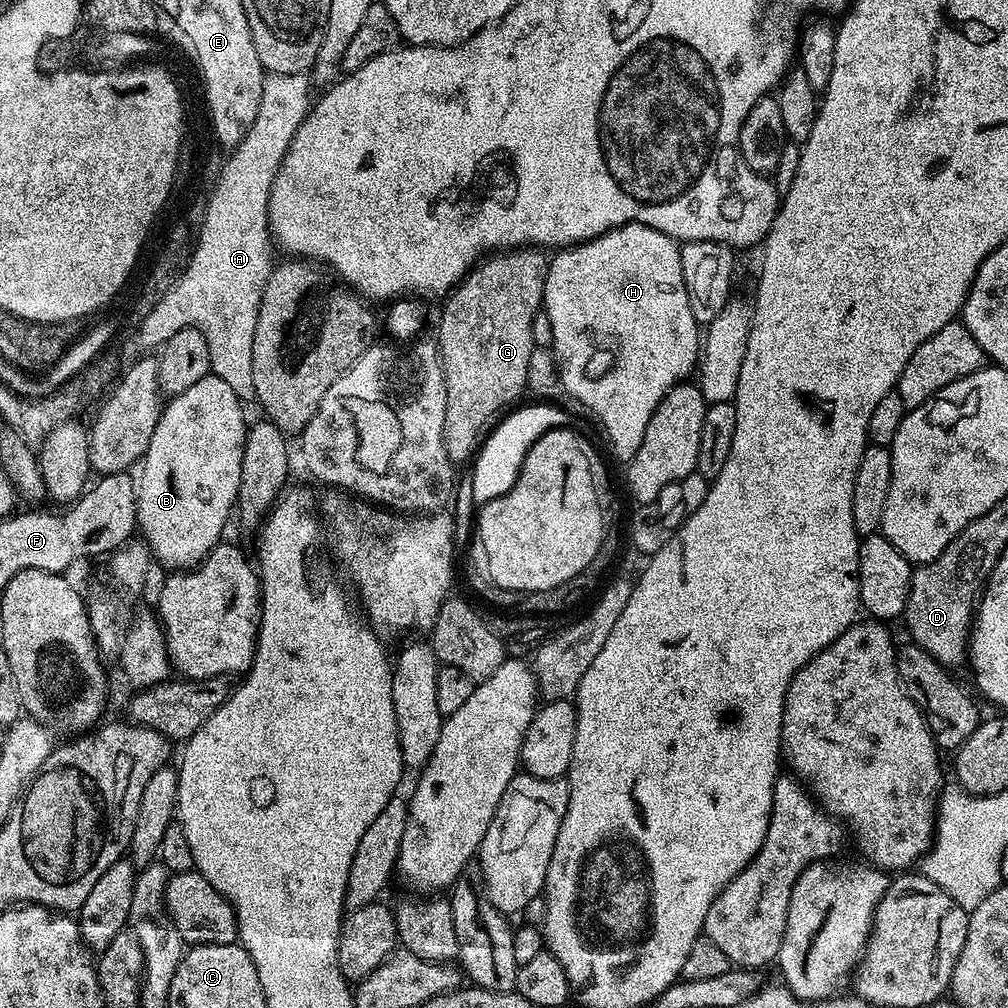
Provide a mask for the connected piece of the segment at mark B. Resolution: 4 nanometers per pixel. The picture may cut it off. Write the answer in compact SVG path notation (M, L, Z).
M211 374L195 382L188 390L175 393L172 400L163 405L158 426L154 426L154 438L146 450L142 467L138 474L136 494L139 535L151 555L161 560L168 570L187 570L195 568L208 553L221 543L228 515L233 515L238 500L238 477L244 453L246 423L241 401L236 399L234 390L222 382L222 378Z

